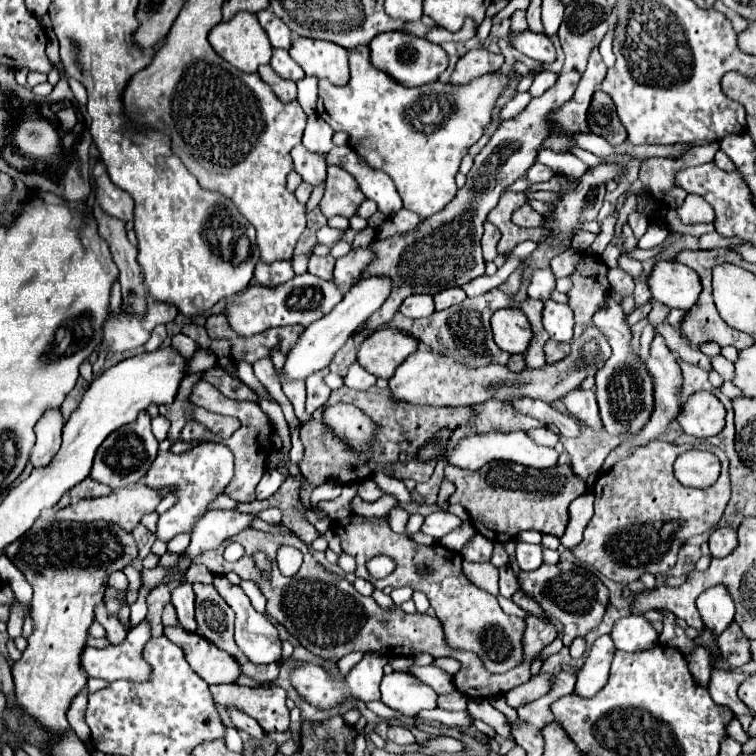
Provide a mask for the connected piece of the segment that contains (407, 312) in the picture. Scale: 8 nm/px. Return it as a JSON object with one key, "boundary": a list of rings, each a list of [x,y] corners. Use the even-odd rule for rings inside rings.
{"boundary":[[[416,294],[416,296],[408,296],[402,306],[400,306],[400,312],[408,318],[426,318],[434,312],[434,302],[432,302],[432,296],[422,296],[422,294]]]}

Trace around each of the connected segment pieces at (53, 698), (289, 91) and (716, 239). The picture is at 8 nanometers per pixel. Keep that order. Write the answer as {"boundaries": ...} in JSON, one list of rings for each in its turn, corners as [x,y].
{"boundaries":[[[[42,518],[34,522],[34,528],[22,536],[22,540],[16,540],[4,550],[4,556],[8,556],[18,570],[26,576],[30,586],[34,588],[32,608],[30,616],[34,620],[34,632],[28,638],[28,648],[22,654],[22,660],[18,660],[12,666],[14,686],[16,686],[16,702],[34,716],[46,730],[50,732],[64,732],[68,730],[66,722],[66,708],[70,706],[70,700],[86,688],[88,674],[82,668],[80,656],[86,648],[88,640],[88,628],[96,620],[96,606],[104,604],[104,592],[108,586],[108,576],[112,572],[112,566],[126,566],[136,558],[136,542],[132,534],[122,532],[122,528],[106,522],[92,522],[92,524],[78,524],[78,522],[52,522],[46,524]]],[[[266,64],[266,66],[260,66],[260,68],[258,68],[258,74],[260,74],[260,78],[276,92],[276,96],[280,96],[282,102],[296,100],[297,87],[295,82],[292,82],[292,80],[282,80],[268,64]]],[[[710,232],[710,234],[702,234],[698,238],[700,242],[700,248],[702,250],[712,250],[712,248],[724,248],[724,246],[730,246],[730,244],[742,244],[740,240],[726,240],[724,236],[718,236],[716,232]]]]}

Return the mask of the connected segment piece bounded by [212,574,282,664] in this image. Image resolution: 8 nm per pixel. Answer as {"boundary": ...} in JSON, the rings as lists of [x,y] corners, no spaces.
{"boundary":[[[216,574],[212,580],[214,588],[224,596],[224,600],[230,604],[230,608],[236,612],[236,644],[238,648],[248,656],[248,660],[252,664],[270,664],[270,662],[278,662],[282,660],[282,642],[278,638],[278,630],[274,628],[274,624],[260,612],[254,610],[254,606],[250,604],[250,598],[244,594],[244,590],[236,584],[230,584],[226,576]]]}

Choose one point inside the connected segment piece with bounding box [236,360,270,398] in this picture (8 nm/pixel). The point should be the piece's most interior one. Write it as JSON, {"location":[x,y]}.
{"location":[244,370]}

